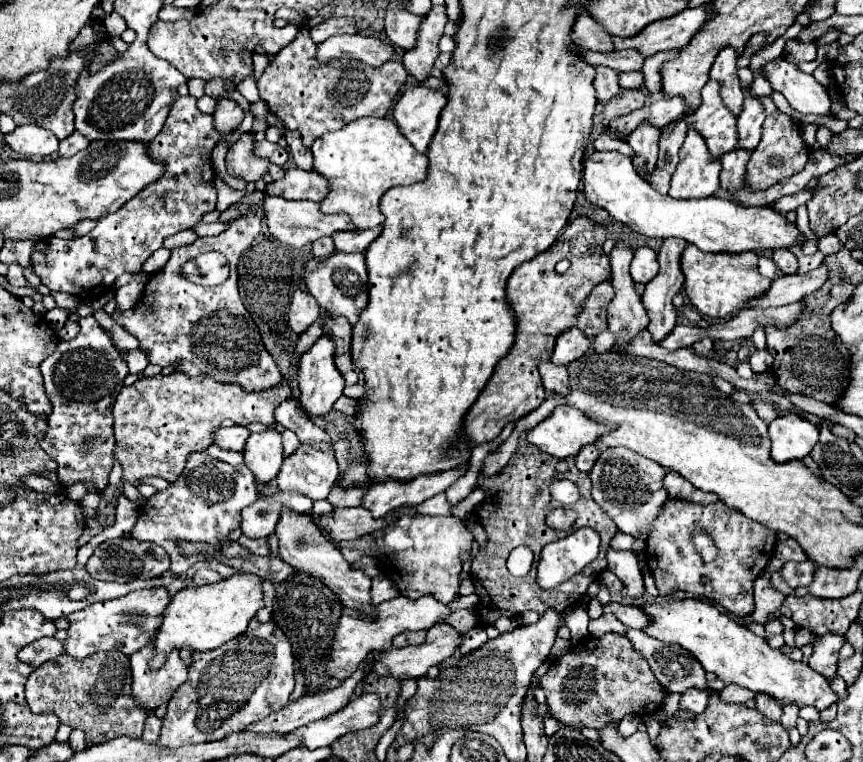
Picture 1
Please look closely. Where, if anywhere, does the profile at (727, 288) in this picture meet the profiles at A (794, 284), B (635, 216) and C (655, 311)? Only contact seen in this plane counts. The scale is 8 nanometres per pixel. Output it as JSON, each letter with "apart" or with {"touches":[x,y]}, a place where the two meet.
{"A":{"touches":[760,296]},"B":{"touches":[721,252]},"C":{"touches":[680,266]}}

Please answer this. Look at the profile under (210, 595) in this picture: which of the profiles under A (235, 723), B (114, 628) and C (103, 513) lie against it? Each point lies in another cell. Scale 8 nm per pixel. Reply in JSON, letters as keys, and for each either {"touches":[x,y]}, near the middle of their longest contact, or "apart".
{"A":{"touches":[227,640]},"B":{"touches":[162,619]},"C":"apart"}

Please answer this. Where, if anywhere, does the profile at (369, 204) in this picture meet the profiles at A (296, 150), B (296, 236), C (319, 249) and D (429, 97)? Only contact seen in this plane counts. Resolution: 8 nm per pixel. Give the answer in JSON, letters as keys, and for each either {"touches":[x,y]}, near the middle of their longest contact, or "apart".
{"A":{"touches":[312,158]},"B":{"touches":[338,212]},"C":"apart","D":{"touches":[407,138]}}

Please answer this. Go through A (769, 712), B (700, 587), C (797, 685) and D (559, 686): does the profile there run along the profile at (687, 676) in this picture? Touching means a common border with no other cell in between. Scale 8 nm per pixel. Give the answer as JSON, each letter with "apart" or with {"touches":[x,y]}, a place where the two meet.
{"A":"apart","B":"apart","C":{"touches":[676,644]},"D":{"touches":[647,663]}}

